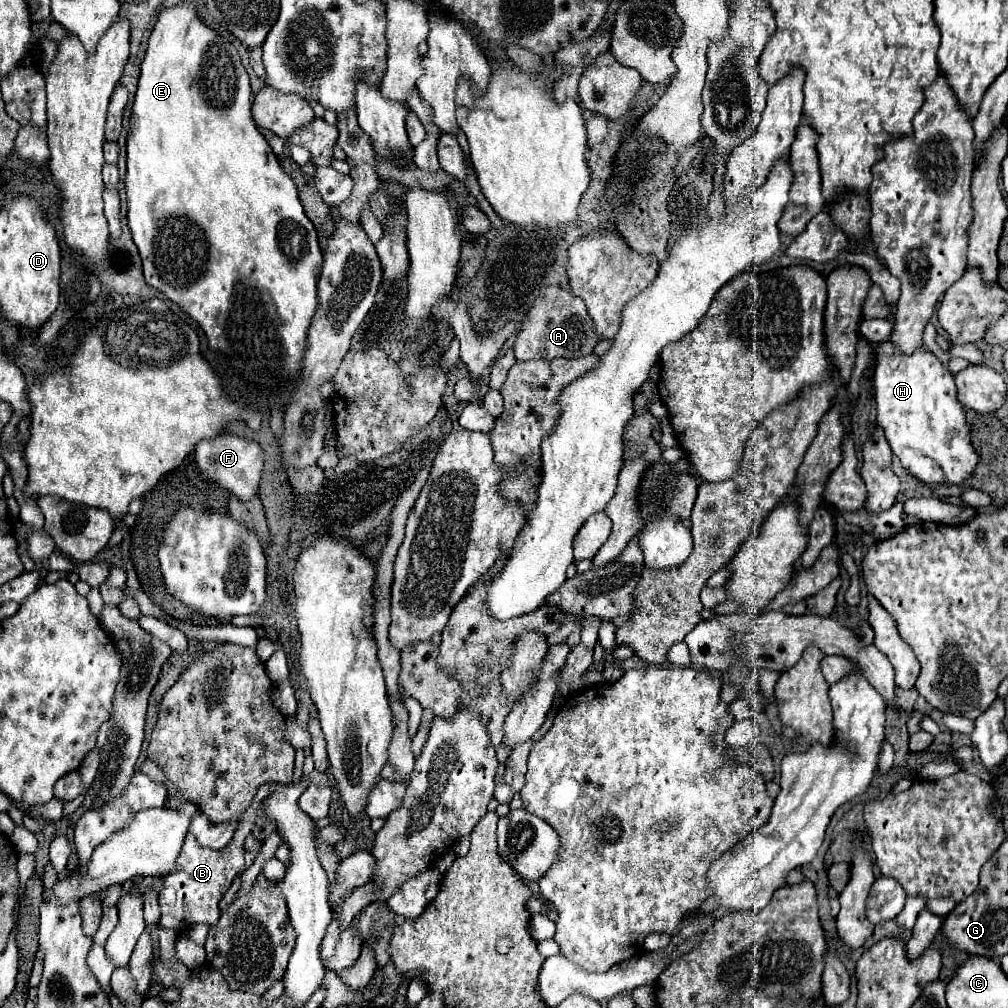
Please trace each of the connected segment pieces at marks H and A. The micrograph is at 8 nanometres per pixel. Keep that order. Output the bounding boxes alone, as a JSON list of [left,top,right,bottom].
[[873,347,979,485],[513,287,599,361]]

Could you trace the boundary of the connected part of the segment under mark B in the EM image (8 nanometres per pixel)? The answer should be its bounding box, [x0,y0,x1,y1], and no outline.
[159,783,281,931]

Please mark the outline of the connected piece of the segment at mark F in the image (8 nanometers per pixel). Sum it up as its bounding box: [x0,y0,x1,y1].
[195,435,263,501]

